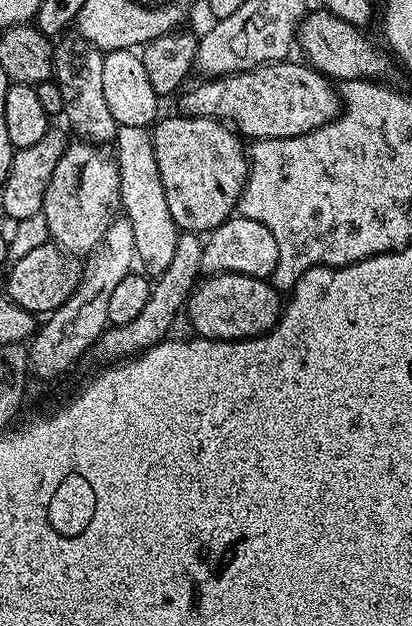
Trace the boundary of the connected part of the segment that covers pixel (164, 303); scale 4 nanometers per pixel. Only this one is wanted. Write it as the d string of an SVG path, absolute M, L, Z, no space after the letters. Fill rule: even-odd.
M181 232L178 244L175 246L175 256L168 263L166 270L156 277L151 284L151 298L147 298L147 306L138 316L126 324L114 324L106 328L102 336L97 339L95 353L101 362L120 362L130 359L140 353L154 348L170 335L177 315L182 315L186 307L190 292L198 283L203 258L205 240L195 232Z

